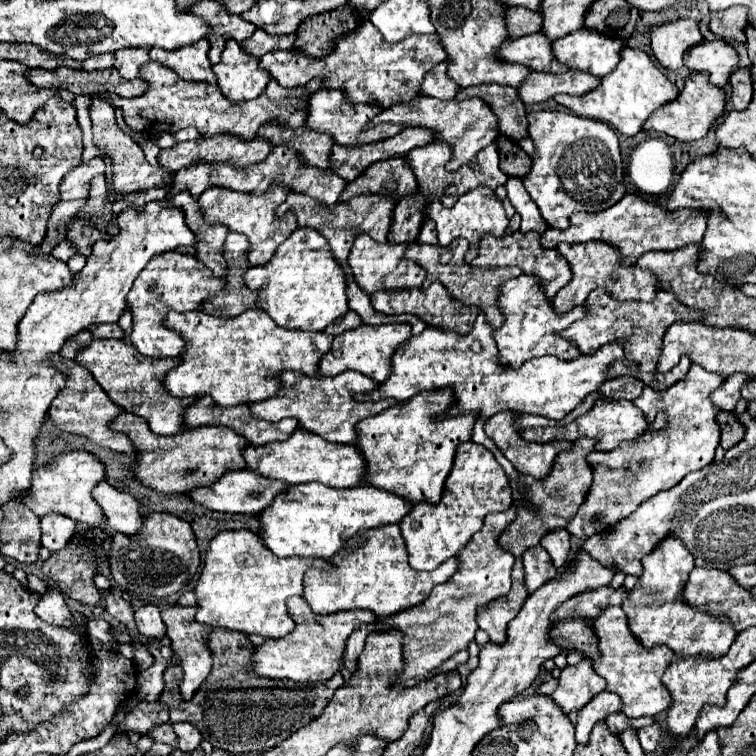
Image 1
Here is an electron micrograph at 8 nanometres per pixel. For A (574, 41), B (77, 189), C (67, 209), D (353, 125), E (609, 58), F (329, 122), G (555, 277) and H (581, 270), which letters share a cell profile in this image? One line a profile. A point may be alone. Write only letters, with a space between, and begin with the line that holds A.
A E
B
C
D F
G
H

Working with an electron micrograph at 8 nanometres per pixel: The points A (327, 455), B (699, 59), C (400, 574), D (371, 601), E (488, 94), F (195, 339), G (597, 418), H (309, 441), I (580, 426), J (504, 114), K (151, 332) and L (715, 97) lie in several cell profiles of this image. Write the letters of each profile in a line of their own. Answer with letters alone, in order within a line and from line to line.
A H
B
C D
E J
F
G I
K
L

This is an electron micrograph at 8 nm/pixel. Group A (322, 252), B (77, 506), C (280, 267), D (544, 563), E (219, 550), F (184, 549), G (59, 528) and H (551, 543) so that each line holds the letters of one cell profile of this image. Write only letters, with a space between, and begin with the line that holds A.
A C
B
D
E
F
G
H

